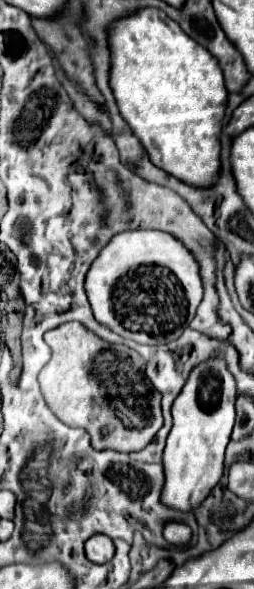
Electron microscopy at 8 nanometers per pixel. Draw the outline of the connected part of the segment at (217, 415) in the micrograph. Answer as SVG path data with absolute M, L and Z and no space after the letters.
M223 359L199 363L173 403L173 427L163 451L165 485L161 503L177 511L195 511L223 477L225 447L235 425L235 379Z

